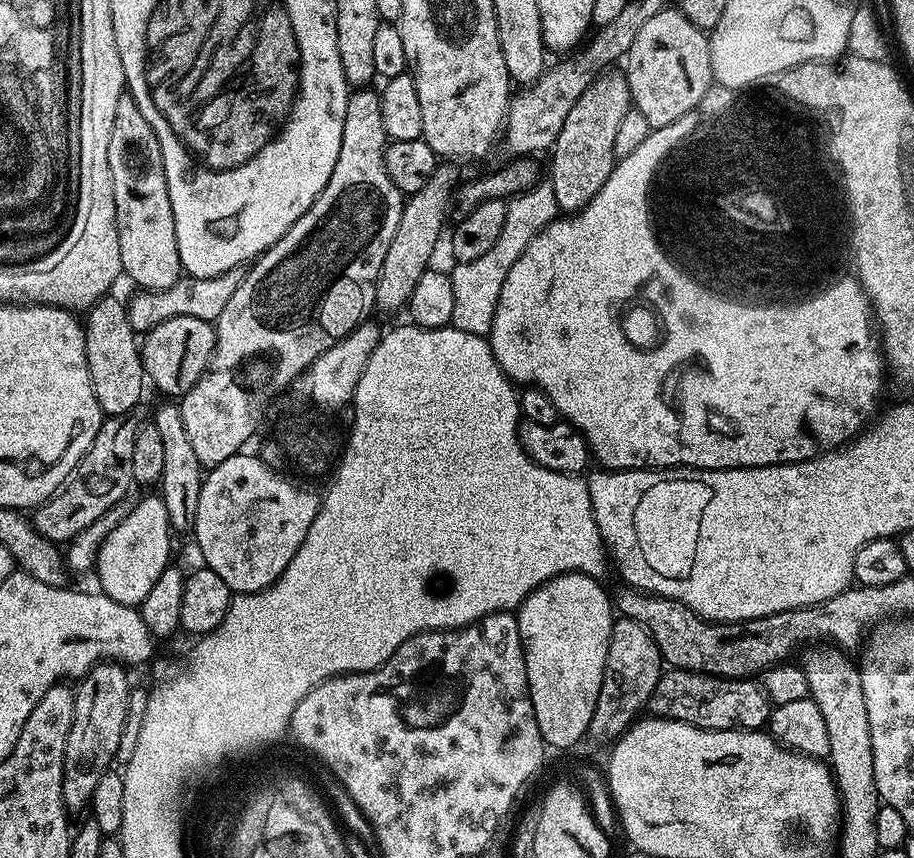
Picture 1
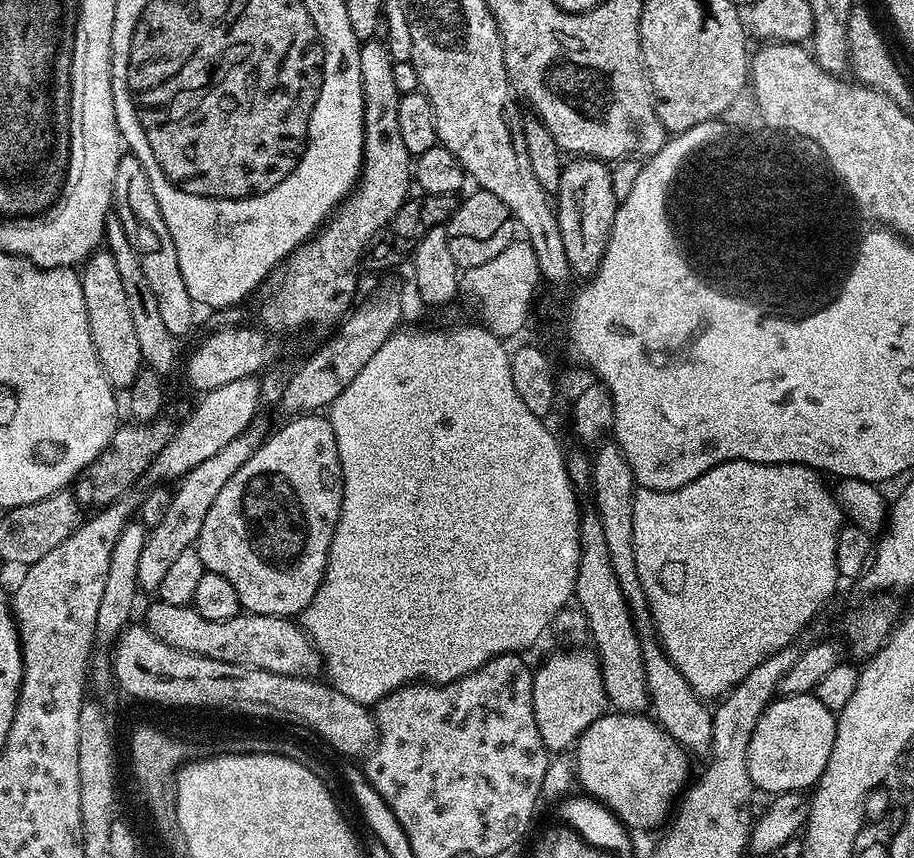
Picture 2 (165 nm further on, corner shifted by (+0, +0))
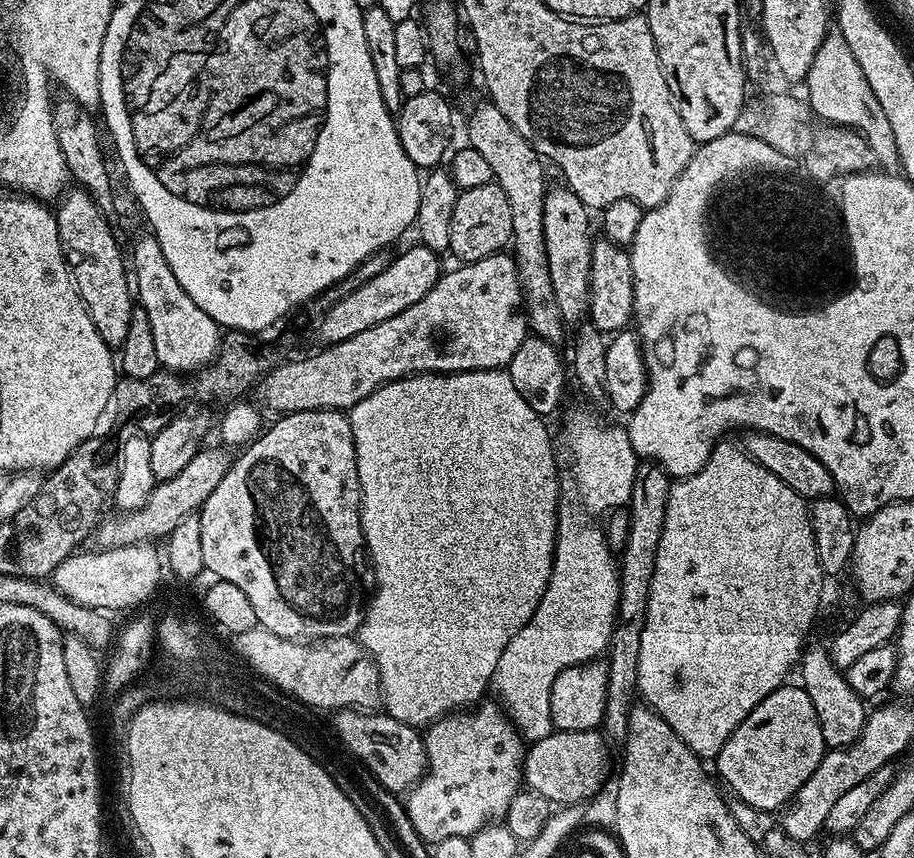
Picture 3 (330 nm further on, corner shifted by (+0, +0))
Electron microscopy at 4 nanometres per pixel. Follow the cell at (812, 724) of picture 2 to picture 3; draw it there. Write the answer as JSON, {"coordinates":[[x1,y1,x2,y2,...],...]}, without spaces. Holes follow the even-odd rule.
{"coordinates":[[803,686,788,687,775,688,765,700,758,702,755,710,732,731,730,738,726,738,714,756,716,768,720,771,719,779,724,779,732,787,731,795,763,812,775,813,783,809,795,797,802,782,806,782,806,778,818,770,818,762,822,762,826,751,822,726,818,726,818,714,814,714,814,702,810,702,810,694,806,694]]}

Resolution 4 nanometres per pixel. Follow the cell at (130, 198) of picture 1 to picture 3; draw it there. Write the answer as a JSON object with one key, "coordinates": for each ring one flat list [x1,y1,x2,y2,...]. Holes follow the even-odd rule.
{"coordinates":[[145,234,137,238,132,256,130,252,130,272,134,277,135,299,139,307,146,310,146,318,150,318,150,330,154,333,154,347,158,350,161,369,173,374,192,374,217,359,216,347,222,335,220,325,212,321,210,314,206,314,206,310,202,310,186,290,182,290,155,236]]}

